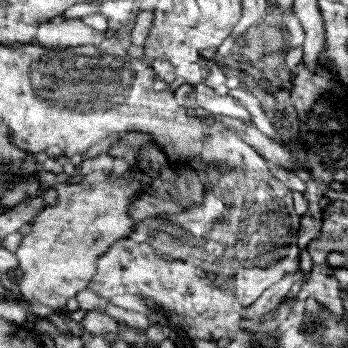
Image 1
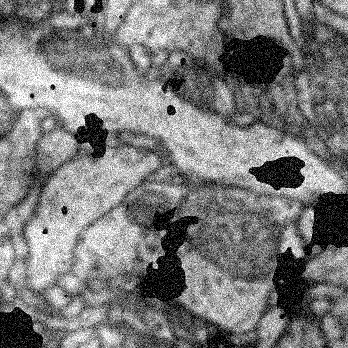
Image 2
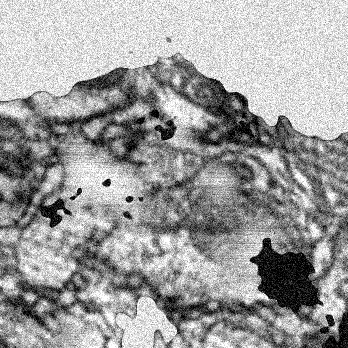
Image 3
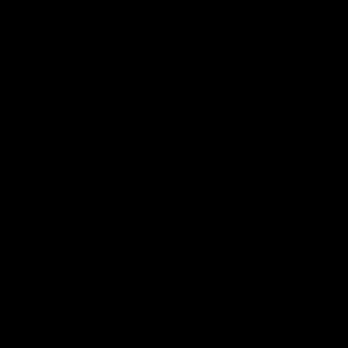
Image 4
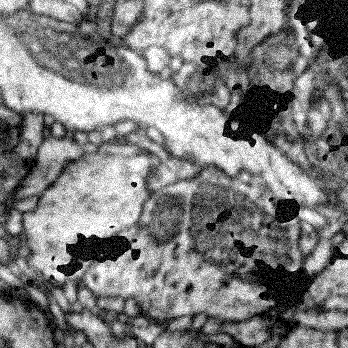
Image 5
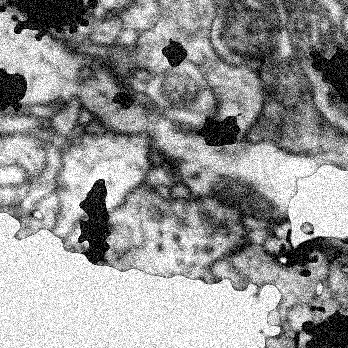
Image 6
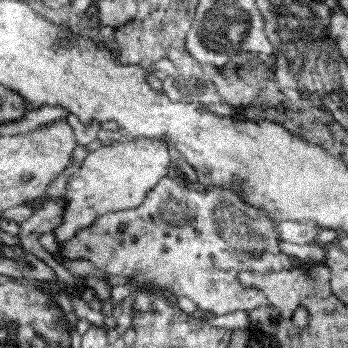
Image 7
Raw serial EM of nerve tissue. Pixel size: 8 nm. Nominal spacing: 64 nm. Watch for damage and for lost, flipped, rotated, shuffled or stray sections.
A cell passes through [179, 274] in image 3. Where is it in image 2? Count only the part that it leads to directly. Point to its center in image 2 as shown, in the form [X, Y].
[205, 250]

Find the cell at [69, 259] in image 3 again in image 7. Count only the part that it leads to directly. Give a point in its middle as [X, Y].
[116, 176]

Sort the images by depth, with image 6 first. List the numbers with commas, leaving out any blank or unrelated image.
6, 7, 2, 5, 1, 3

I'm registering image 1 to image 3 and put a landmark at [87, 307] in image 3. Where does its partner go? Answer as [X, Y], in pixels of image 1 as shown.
[93, 323]

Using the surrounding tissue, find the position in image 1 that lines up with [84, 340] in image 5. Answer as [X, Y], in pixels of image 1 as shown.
[92, 342]

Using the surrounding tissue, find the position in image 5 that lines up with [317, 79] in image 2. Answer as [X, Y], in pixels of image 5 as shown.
[315, 79]

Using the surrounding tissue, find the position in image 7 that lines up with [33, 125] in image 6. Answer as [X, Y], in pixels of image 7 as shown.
[57, 127]

